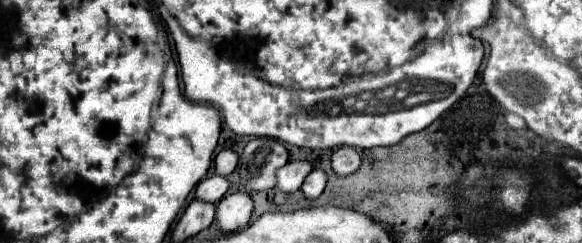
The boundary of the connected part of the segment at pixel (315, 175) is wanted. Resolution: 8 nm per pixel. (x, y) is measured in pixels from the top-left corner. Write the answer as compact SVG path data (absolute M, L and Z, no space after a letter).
M314 169L314 171L306 177L306 181L304 181L304 185L302 185L302 191L304 191L304 195L306 195L308 199L316 199L316 197L324 191L324 187L326 187L326 173L324 173L322 169Z

